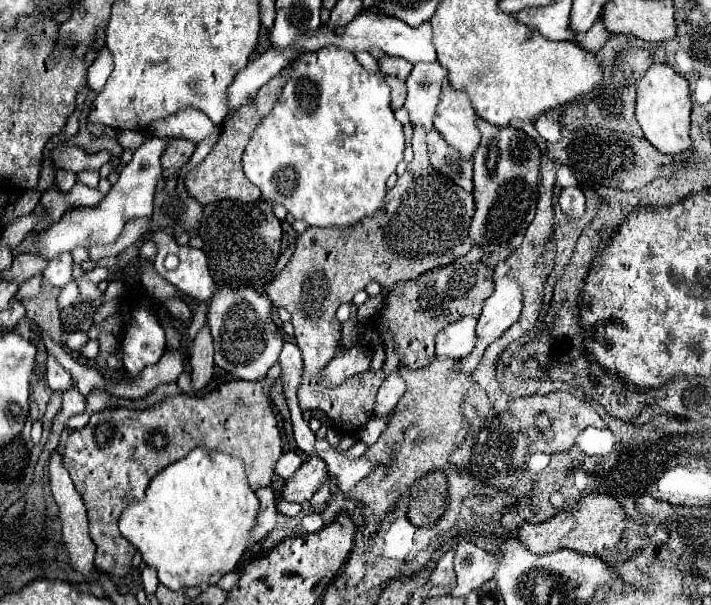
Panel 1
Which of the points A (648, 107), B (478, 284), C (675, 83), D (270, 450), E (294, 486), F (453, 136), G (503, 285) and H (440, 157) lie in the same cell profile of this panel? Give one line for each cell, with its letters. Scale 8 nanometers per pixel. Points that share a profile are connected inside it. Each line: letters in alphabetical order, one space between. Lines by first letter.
A C
B
D
E
F
G
H

